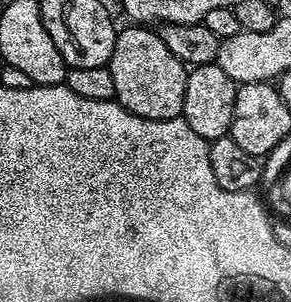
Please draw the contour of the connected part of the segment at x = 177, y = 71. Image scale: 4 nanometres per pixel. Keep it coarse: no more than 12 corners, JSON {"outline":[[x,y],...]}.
{"outline":[[145,25],[117,32],[116,102],[148,119],[183,109],[186,64]]}

